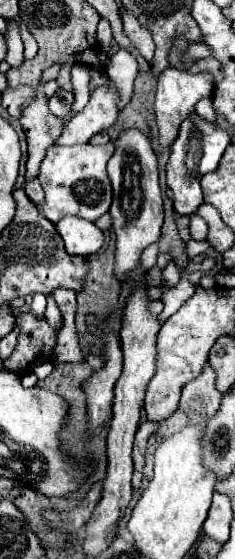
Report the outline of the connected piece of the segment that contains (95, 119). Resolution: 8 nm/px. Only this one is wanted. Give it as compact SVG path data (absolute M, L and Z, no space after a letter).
M112 81L110 85L94 89L88 105L66 123L62 135L56 139L56 145L88 143L92 135L106 131L118 117L118 103L120 91Z

